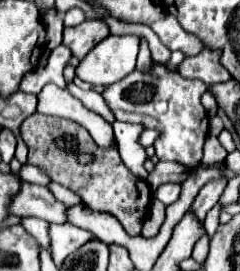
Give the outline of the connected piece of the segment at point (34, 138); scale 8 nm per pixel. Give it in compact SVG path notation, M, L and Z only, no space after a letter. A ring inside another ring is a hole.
M33 113L31 117L27 117L21 123L19 131L29 149L31 165L35 165L43 173L47 173L51 177L51 181L57 181L63 187L77 193L87 209L105 211L105 213L111 213L113 217L117 217L119 223L125 227L127 235L141 233L143 221L147 215L147 207L151 205L151 189L143 179L129 173L129 169L121 163L117 153L99 149L93 143L93 139L85 127L81 127L75 121L61 119L61 117ZM65 139L69 139L69 141L65 141ZM81 151L93 155L93 163L87 163L87 165L77 163L77 155Z

